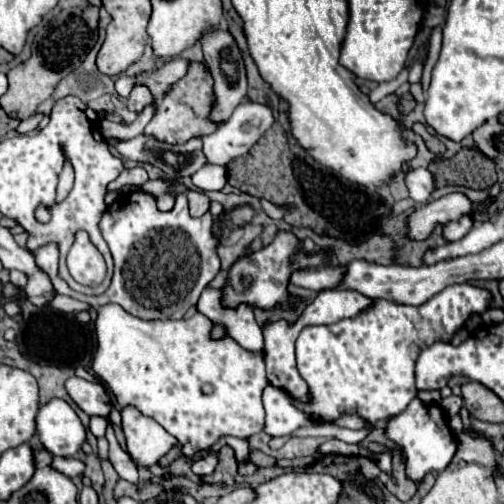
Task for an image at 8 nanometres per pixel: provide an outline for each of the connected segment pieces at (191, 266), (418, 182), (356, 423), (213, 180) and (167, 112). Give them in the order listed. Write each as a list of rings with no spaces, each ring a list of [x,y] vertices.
[[[137,190],[123,194],[105,210],[99,228],[115,260],[115,274],[112,276],[111,286],[101,296],[77,294],[65,280],[57,276],[59,252],[55,244],[39,248],[35,252],[35,260],[51,276],[53,286],[59,294],[87,302],[93,308],[99,308],[103,304],[119,304],[123,310],[143,320],[173,316],[183,318],[183,314],[191,306],[195,306],[199,294],[219,272],[219,258],[215,254],[217,242],[211,236],[213,218],[209,212],[201,218],[191,218],[185,194],[177,194],[175,208],[167,212],[159,210],[155,202],[155,196]]]
[[[415,168],[405,174],[405,184],[409,190],[409,196],[415,202],[427,202],[429,194],[433,192],[433,178],[427,168]]]
[[[343,416],[343,418],[339,418],[339,422],[335,422],[335,424],[337,424],[337,426],[343,426],[343,428],[359,430],[359,428],[363,428],[365,420],[359,418],[359,416]]]
[[[203,166],[191,176],[191,180],[199,190],[221,190],[227,176],[223,166]]]
[[[189,62],[187,74],[179,82],[175,82],[157,102],[157,112],[153,120],[145,126],[145,134],[167,144],[185,144],[191,138],[203,138],[221,126],[221,122],[213,122],[209,118],[213,104],[213,76],[209,74],[205,62]]]

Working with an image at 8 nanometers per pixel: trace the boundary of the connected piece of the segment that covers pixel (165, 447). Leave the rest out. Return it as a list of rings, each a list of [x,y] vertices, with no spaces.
[[[135,406],[121,408],[121,426],[127,452],[137,468],[149,470],[163,454],[171,450],[171,446],[177,446],[177,440],[163,426],[141,414]]]

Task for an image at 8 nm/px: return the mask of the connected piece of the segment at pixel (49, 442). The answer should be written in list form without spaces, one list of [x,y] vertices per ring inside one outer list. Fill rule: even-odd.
[[[59,398],[43,404],[35,418],[41,444],[53,454],[71,458],[85,442],[85,428],[75,410]]]

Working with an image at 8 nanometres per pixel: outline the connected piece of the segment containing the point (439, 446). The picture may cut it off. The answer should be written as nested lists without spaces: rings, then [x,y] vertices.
[[[413,398],[401,414],[389,418],[387,428],[385,428],[385,436],[403,448],[405,474],[415,486],[419,486],[423,482],[425,474],[445,470],[457,452],[455,440],[451,440],[451,436],[439,428],[435,414],[439,418],[443,418],[441,408],[437,408],[433,404],[425,404],[419,398]]]

